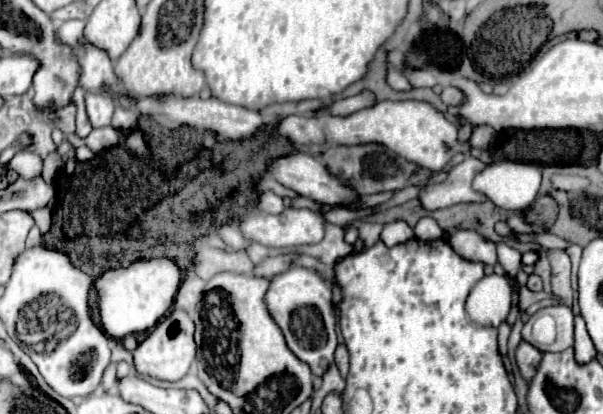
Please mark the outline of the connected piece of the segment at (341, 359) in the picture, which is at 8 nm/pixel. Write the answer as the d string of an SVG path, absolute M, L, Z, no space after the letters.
M338 345L338 349L336 349L336 365L338 365L342 377L348 375L348 359L350 359L350 357L348 357L346 345Z

